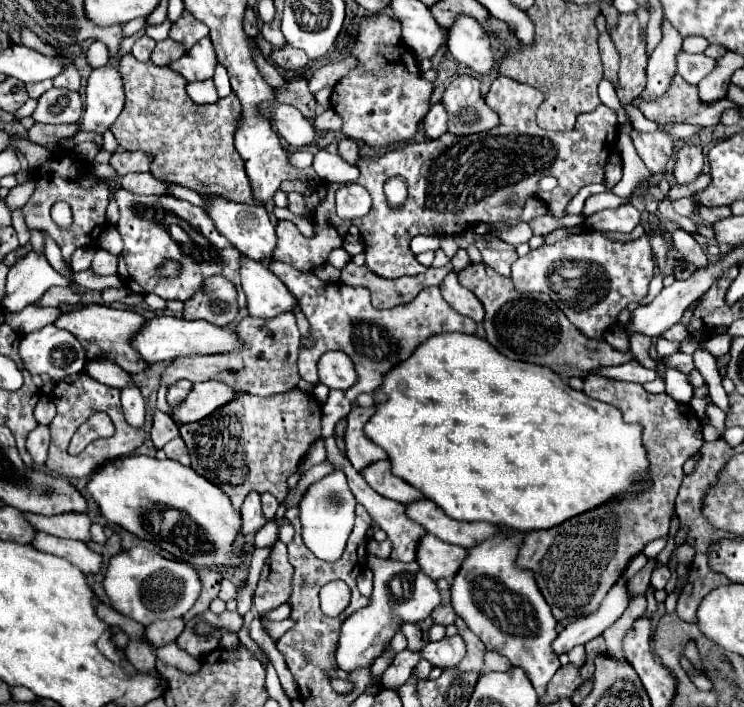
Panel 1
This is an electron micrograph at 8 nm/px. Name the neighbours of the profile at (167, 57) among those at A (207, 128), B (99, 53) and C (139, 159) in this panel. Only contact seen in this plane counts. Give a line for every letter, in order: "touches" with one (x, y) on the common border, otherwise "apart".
A: touches (157, 65)
B: apart
C: apart

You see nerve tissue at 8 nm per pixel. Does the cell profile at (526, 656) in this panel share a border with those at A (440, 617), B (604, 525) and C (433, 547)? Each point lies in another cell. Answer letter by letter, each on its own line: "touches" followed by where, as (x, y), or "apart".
A: touches (454, 609)
B: touches (534, 579)
C: touches (461, 565)

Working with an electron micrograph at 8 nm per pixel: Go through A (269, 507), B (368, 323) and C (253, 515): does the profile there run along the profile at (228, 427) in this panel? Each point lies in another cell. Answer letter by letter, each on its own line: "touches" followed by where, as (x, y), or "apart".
A: touches (273, 496)
B: touches (321, 421)
C: touches (247, 494)

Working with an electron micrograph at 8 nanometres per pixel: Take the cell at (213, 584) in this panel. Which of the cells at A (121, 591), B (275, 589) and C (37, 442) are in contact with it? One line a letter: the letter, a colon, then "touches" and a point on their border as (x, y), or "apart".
A: touches (199, 593)
B: apart
C: apart

